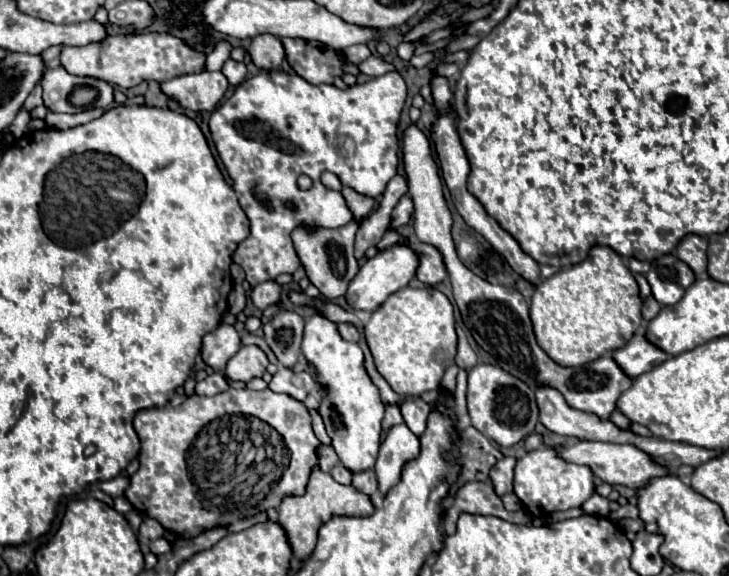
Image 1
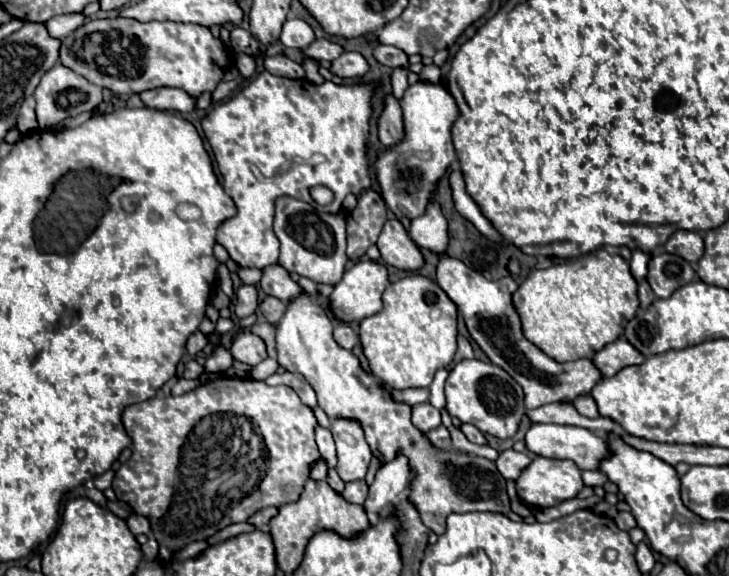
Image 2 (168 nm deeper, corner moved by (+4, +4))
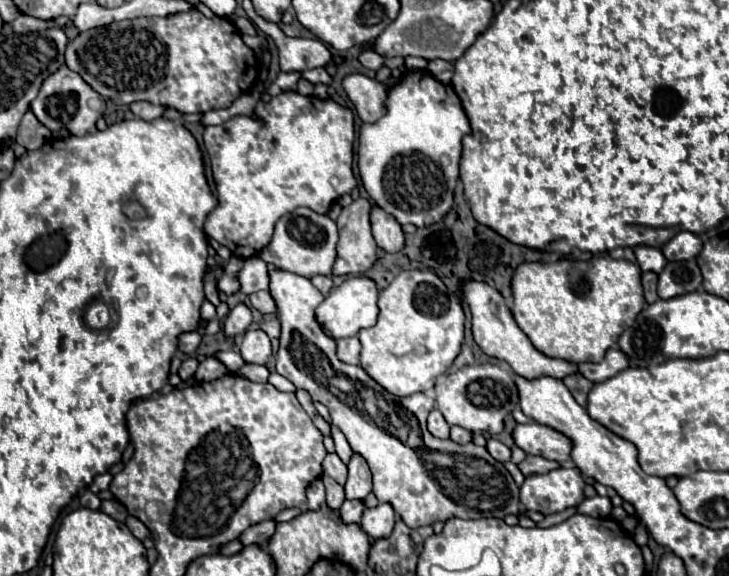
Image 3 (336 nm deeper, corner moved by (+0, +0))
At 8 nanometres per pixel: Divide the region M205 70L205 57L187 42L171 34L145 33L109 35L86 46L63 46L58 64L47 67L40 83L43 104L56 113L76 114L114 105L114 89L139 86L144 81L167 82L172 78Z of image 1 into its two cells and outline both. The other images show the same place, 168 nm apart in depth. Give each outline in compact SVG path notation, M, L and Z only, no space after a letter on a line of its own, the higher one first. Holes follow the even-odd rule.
M137 31L132 35L109 35L101 42L86 46L63 46L58 64L69 74L100 78L123 90L139 86L144 81L162 83L184 74L201 72L205 70L205 57L171 34Z
M62 65L47 67L40 81L43 104L56 113L76 114L114 105L112 84L100 78L69 74Z

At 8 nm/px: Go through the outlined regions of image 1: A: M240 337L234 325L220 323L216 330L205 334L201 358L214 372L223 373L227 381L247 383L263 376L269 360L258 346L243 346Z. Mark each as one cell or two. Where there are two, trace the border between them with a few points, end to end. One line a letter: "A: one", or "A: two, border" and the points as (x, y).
A: two, border (242, 345), (227, 361), (223, 373)

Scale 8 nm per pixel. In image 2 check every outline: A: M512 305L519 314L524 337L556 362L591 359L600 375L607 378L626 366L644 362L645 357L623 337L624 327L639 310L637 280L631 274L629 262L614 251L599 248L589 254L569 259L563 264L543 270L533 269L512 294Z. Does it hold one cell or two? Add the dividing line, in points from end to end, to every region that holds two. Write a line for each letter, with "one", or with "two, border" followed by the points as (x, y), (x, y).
A: two, border (622, 337), (607, 343), (590, 358)

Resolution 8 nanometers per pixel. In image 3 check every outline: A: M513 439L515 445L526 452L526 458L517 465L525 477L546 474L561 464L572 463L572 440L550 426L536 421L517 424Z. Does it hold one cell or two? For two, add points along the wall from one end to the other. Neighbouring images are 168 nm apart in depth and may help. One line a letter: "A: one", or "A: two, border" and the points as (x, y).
A: two, border (526, 455), (542, 455), (559, 465)

